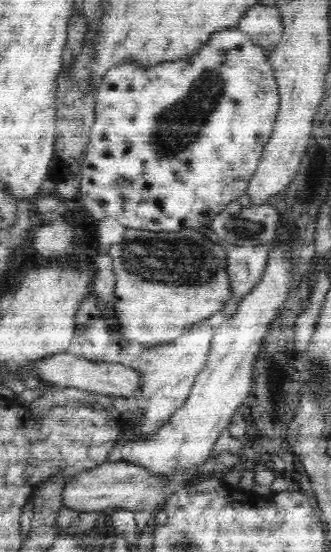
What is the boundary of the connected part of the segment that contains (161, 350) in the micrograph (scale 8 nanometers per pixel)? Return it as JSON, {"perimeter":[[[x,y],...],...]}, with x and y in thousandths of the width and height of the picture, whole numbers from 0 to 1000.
{"perimeter":[[[604,578],[592,585],[598,589],[553,600],[523,620],[435,632],[399,656],[399,667],[423,674],[429,694],[423,694],[426,705],[417,716],[435,721],[438,734],[426,743],[426,752],[405,763],[405,770],[375,783],[381,790],[375,795],[384,799],[438,797],[471,788],[471,781],[483,781],[483,774],[495,774],[495,766],[508,766],[508,759],[517,759],[520,752],[568,725],[598,676],[628,654],[634,621],[647,607],[647,596],[640,596],[647,589],[634,578]]]}

